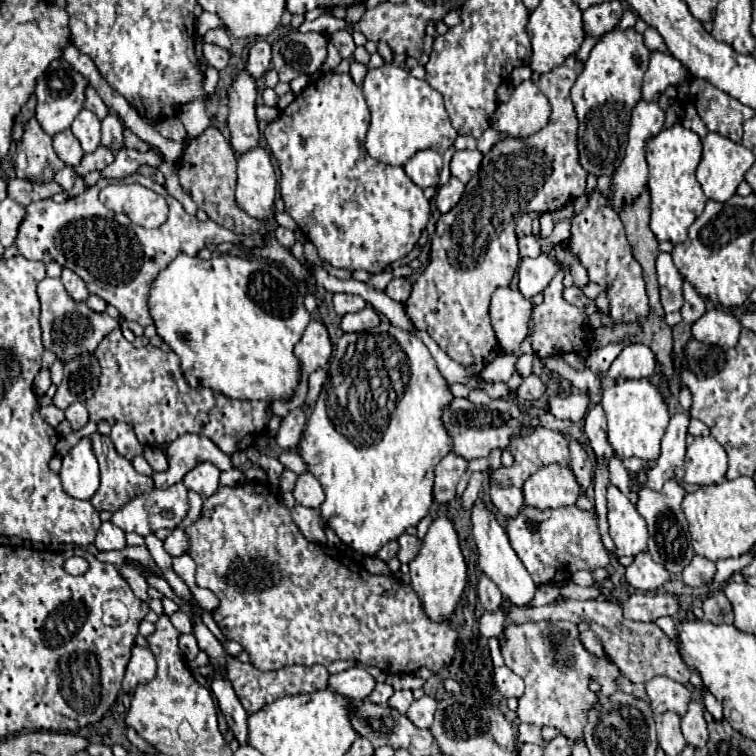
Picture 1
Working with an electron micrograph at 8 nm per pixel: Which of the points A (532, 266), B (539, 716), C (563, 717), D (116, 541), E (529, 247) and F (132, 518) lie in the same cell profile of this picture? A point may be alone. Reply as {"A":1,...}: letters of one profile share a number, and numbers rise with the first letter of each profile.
{"A":1,"B":2,"C":2,"D":3,"E":4,"F":5}

